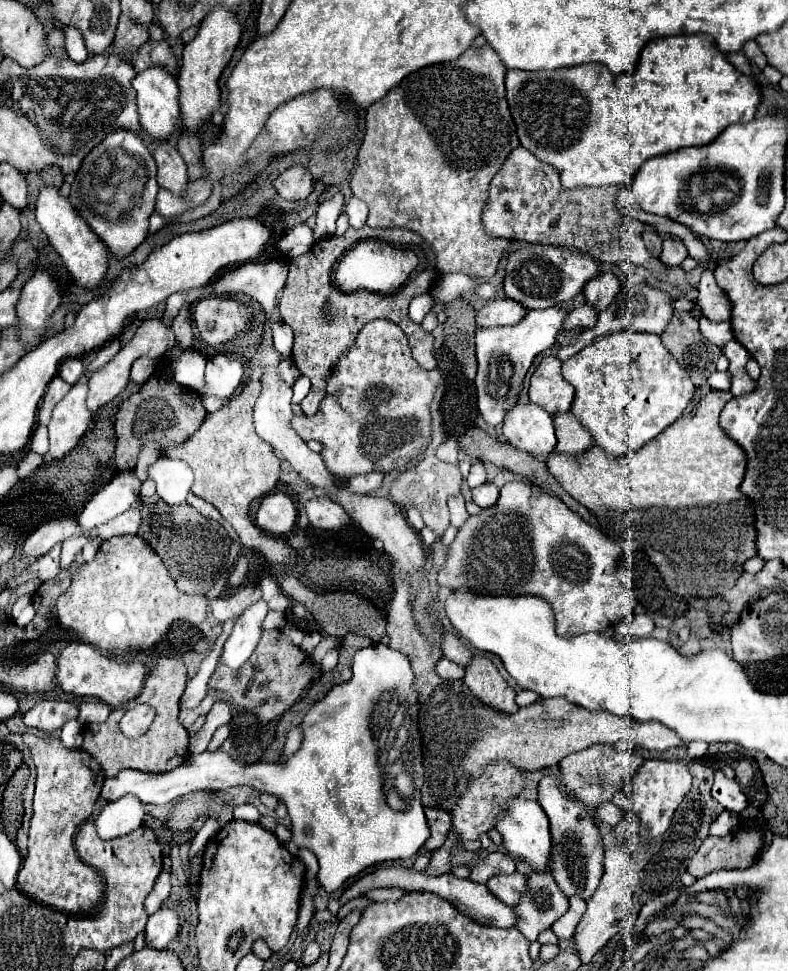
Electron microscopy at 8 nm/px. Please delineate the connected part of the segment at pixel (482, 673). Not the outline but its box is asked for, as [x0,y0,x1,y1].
[464,656,518,714]

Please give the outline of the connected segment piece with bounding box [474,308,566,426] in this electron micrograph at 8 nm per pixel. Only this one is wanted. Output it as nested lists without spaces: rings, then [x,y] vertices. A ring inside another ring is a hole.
[[[550,308],[550,310],[530,310],[518,324],[514,326],[500,326],[500,328],[494,328],[494,330],[476,330],[476,358],[478,358],[478,374],[476,374],[476,392],[478,392],[478,412],[480,416],[490,424],[490,426],[500,426],[502,424],[502,418],[504,418],[504,412],[514,406],[514,402],[518,402],[518,396],[520,396],[520,390],[522,390],[522,382],[524,382],[524,376],[534,360],[534,356],[538,352],[544,352],[548,350],[554,342],[556,342],[556,334],[562,330],[562,322],[566,318],[566,310],[560,310],[560,308]],[[504,360],[510,362],[512,366],[512,374],[510,378],[506,380],[504,378]]]

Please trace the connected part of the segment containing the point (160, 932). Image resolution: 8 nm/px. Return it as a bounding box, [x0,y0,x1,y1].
[146,908,180,950]

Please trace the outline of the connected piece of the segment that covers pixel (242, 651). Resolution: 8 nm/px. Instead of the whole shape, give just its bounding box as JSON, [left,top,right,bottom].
[222,600,268,670]

